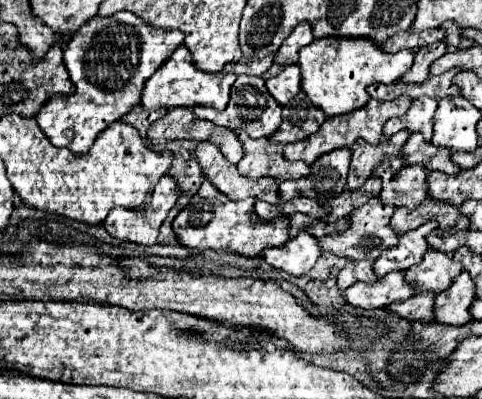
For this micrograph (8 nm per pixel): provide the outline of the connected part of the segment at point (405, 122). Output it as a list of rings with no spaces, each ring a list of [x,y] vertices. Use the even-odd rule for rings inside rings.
[[[421,96],[419,100],[413,100],[407,114],[397,116],[393,120],[387,120],[383,136],[389,138],[391,134],[407,128],[409,132],[421,132],[425,140],[431,140],[431,128],[433,128],[433,116],[435,116],[437,100],[429,96]]]

